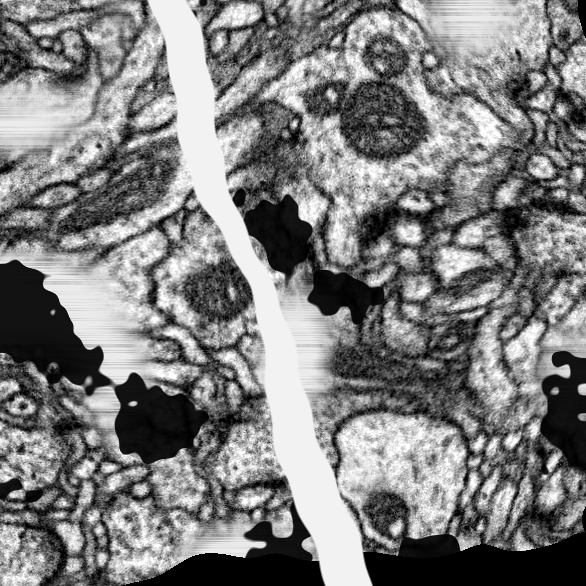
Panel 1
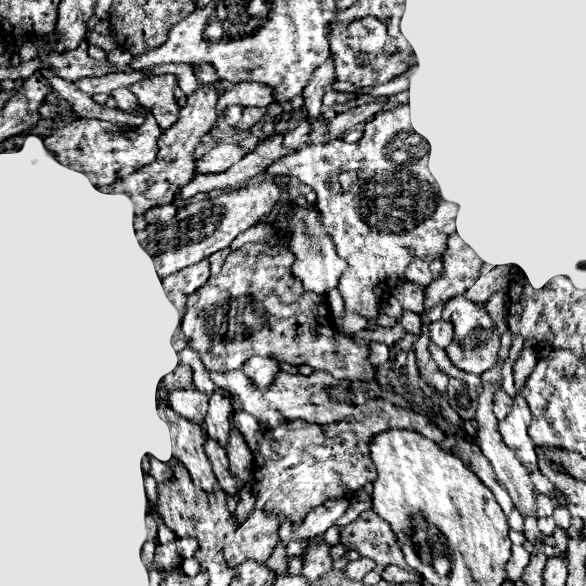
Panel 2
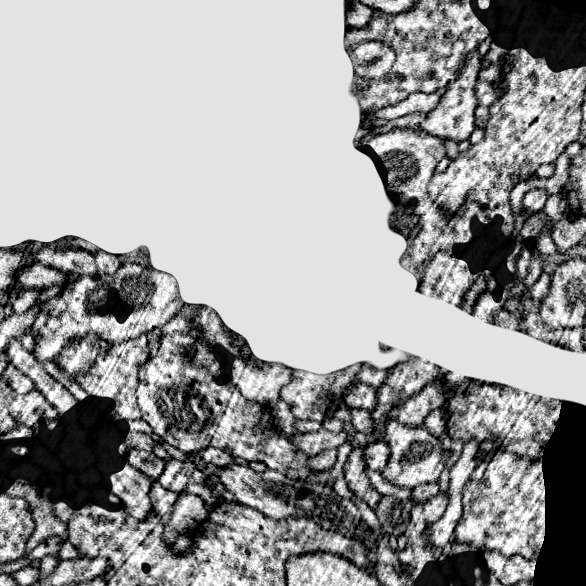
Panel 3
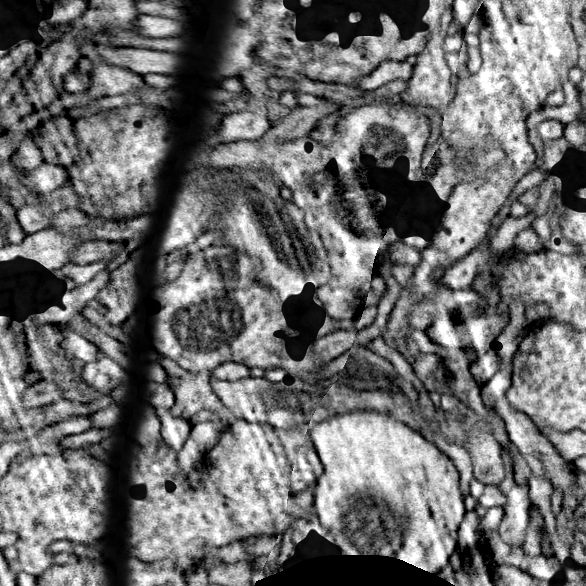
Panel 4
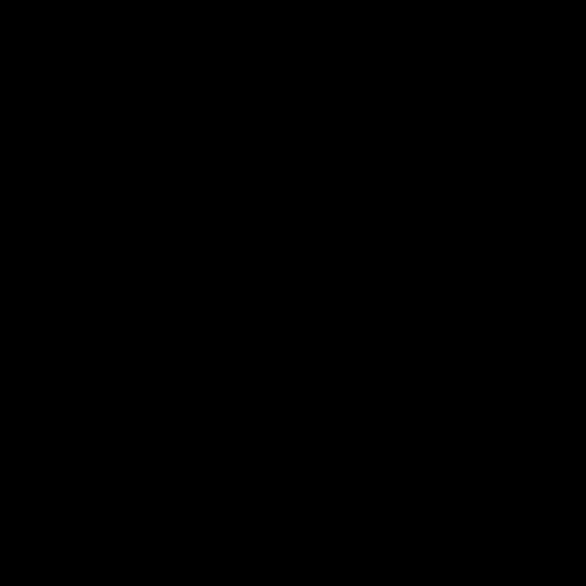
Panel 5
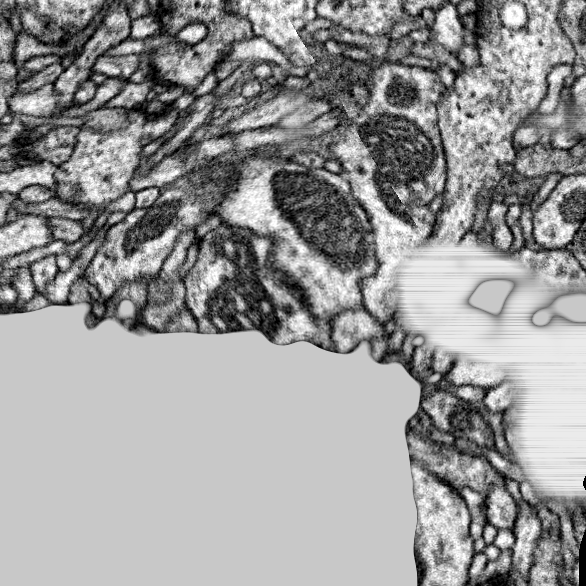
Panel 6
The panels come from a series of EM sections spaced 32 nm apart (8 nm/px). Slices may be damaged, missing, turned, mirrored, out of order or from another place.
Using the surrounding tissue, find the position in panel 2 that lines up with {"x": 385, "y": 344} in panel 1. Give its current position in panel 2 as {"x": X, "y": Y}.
{"x": 417, "y": 374}

